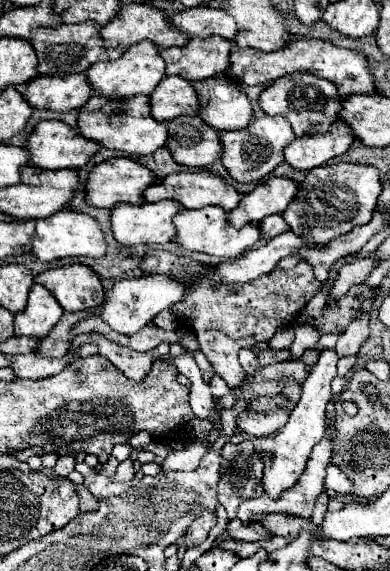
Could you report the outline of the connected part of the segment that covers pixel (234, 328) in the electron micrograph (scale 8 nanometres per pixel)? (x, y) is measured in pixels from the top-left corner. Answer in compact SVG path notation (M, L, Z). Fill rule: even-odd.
M156 250L140 260L140 270L142 274L166 274L184 282L186 296L172 304L170 312L178 316L178 322L194 330L204 348L204 356L230 388L238 388L246 376L238 362L238 352L268 342L278 328L290 328L306 302L320 292L320 282L314 278L308 262L300 262L290 270L276 268L246 284L212 284L212 266L196 262L194 258L176 256L168 250Z

